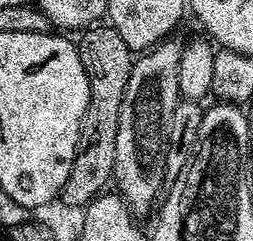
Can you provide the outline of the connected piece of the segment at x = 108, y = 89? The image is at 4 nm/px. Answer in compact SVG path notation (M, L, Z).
M95 24L81 31L77 39L80 64L84 64L84 72L88 76L88 108L84 108L84 120L78 137L78 151L72 160L72 172L68 172L68 180L64 180L60 200L64 204L85 208L93 198L103 193L106 185L111 185L114 177L114 165L116 164L116 128L120 128L120 104L124 104L124 92L128 88L128 76L132 76L132 68L136 57L135 51L124 44L120 32L116 32L109 24Z

